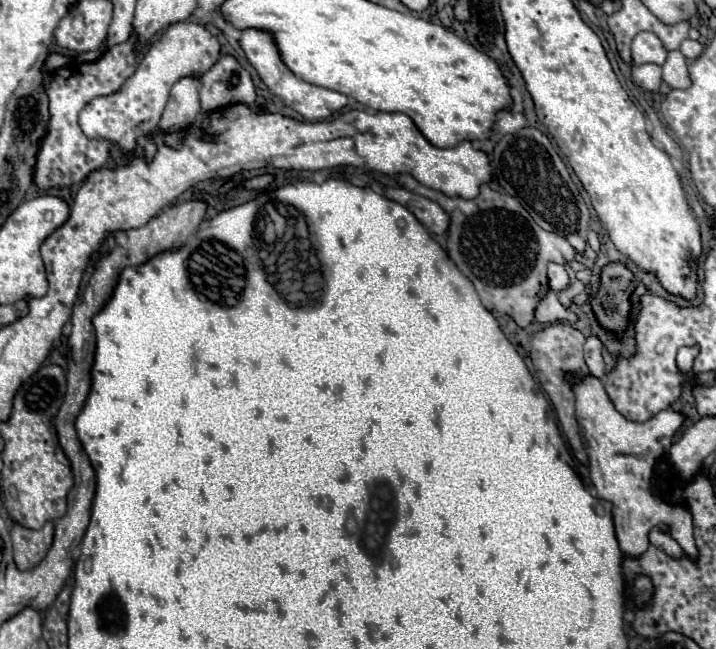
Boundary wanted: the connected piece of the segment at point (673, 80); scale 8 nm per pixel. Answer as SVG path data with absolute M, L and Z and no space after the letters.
M668 51L666 63L662 65L662 79L674 89L690 87L688 63L686 63L686 57L680 51Z

